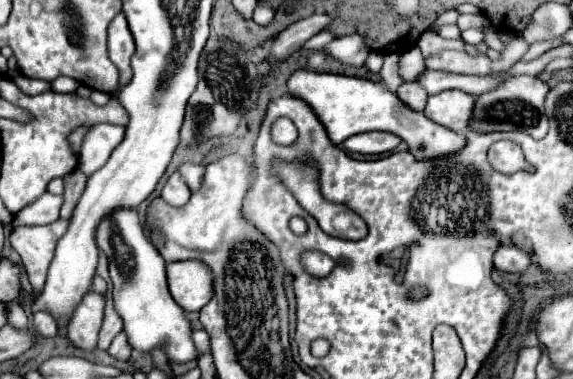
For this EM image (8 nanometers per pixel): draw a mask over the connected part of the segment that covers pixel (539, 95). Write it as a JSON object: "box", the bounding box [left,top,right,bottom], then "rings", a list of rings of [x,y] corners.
{"box":[468,76,550,140],"rings":[[[512,76],[500,82],[494,90],[476,96],[468,130],[484,134],[498,130],[514,130],[514,132],[528,132],[536,140],[544,138],[548,132],[548,118],[544,114],[544,98],[548,90],[550,90],[548,84],[534,76]]]}

